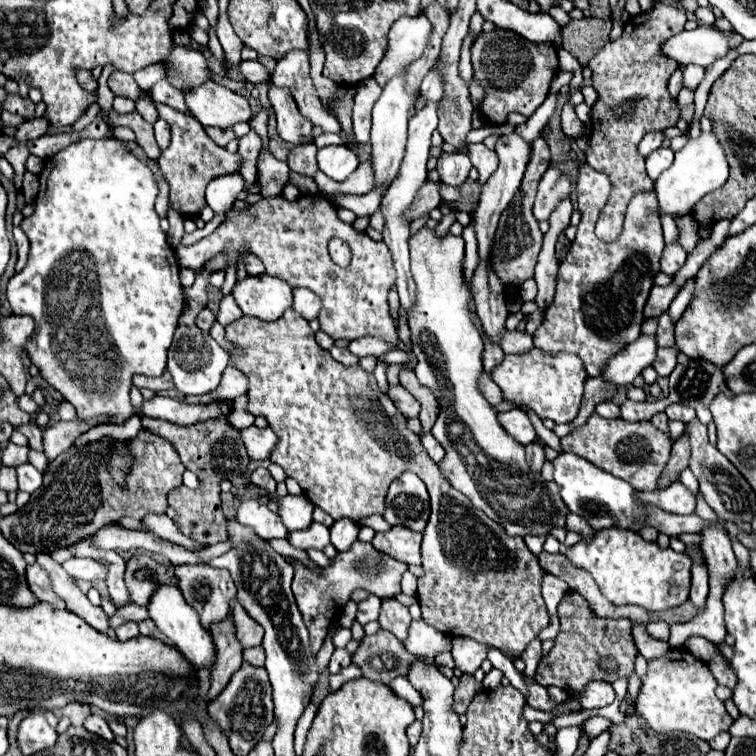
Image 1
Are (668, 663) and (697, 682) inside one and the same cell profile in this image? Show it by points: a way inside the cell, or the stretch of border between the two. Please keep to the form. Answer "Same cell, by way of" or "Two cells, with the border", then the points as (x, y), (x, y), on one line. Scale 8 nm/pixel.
Same cell, by way of (684, 676)

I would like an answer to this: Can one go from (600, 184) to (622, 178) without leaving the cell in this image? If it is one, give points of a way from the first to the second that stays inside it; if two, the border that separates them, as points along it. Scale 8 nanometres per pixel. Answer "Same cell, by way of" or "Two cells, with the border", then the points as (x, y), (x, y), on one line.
Two cells, with the border (585, 162), (592, 169), (597, 170), (597, 172), (604, 172), (613, 183), (609, 201), (601, 210), (598, 222), (596, 223), (595, 234), (601, 239)

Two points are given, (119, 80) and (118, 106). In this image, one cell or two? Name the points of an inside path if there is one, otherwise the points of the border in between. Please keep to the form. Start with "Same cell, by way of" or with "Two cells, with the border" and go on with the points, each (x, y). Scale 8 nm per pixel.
Two cells, with the border (116, 96), (129, 98), (135, 102)

